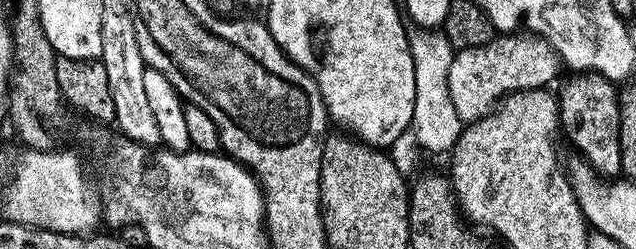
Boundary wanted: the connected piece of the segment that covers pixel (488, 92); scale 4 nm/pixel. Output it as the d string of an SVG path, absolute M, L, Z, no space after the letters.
M518 32L497 35L481 47L460 49L454 54L448 71L449 97L462 122L479 121L486 113L492 112L508 93L550 86L559 69L559 56L542 37Z

